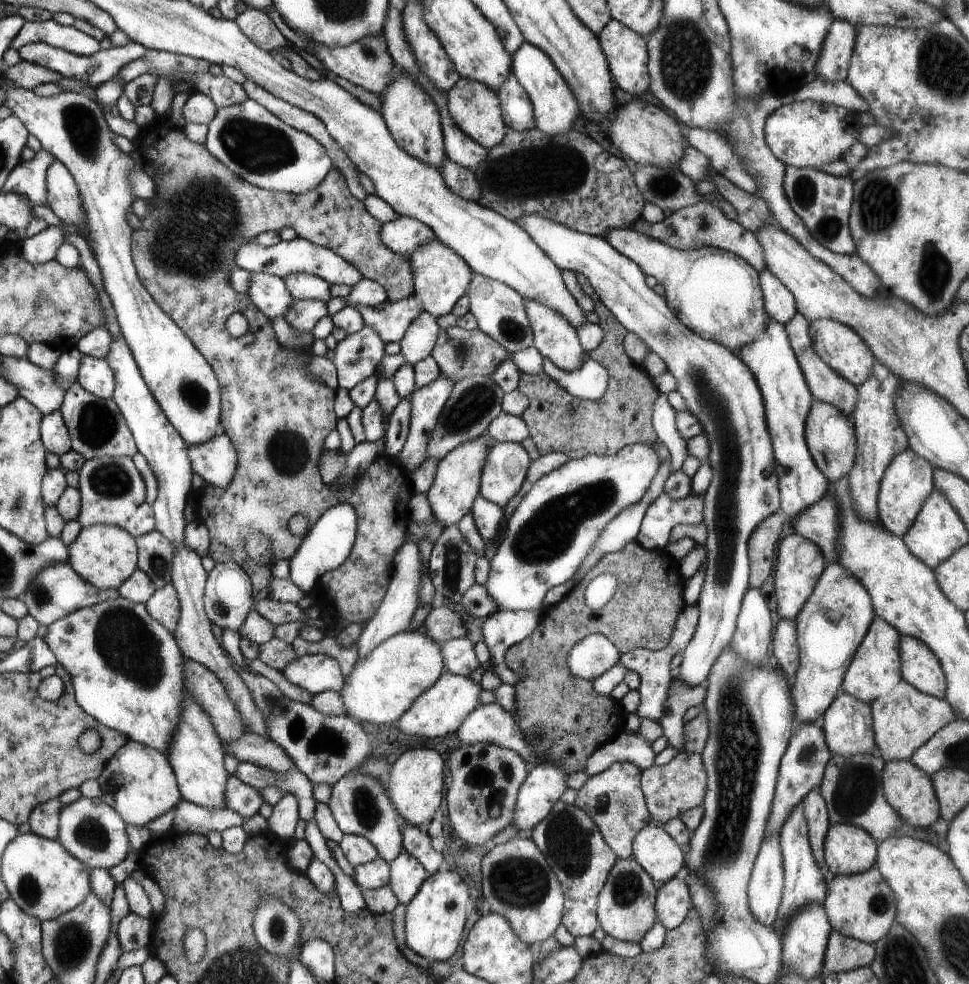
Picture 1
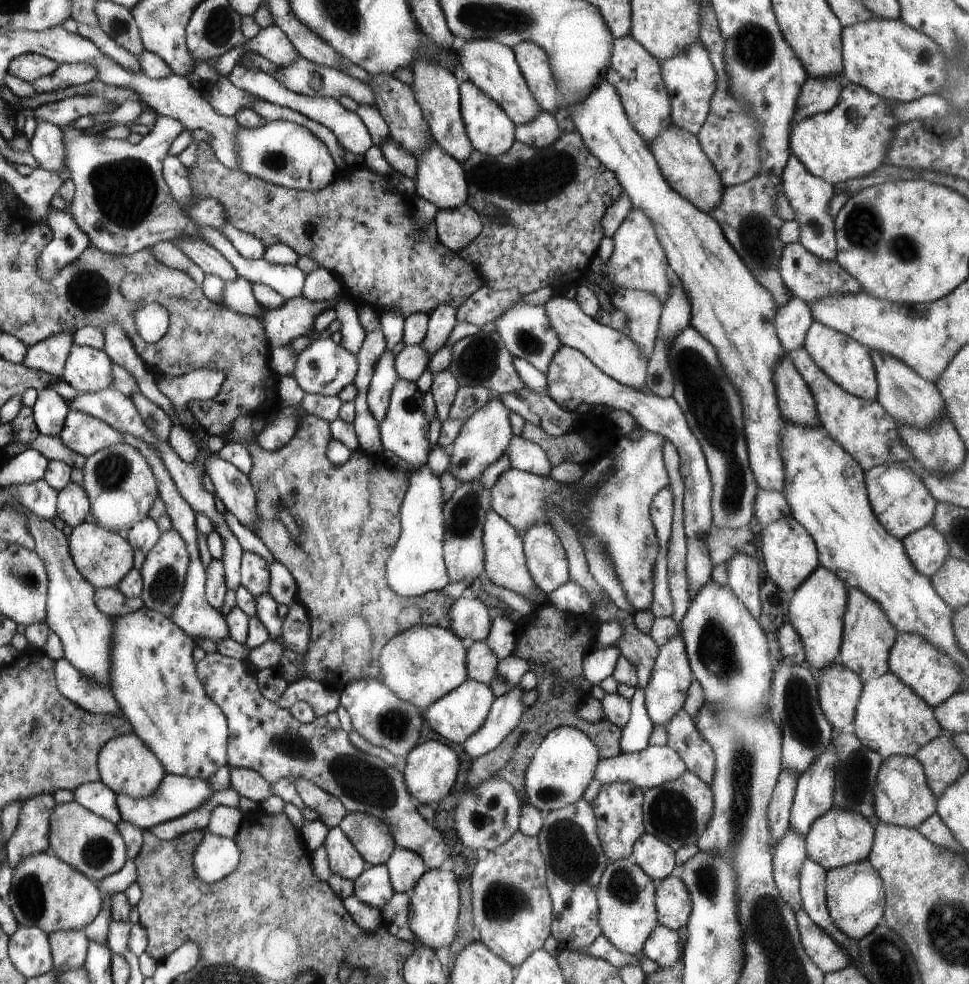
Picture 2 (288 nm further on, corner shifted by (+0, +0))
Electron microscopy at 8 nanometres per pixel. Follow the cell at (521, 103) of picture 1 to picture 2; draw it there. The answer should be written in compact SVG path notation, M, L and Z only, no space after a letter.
M541 110L533 116L531 122L515 126L515 142L523 142L527 146L545 148L551 142L555 142L559 136L561 136L561 130L557 128L555 116Z

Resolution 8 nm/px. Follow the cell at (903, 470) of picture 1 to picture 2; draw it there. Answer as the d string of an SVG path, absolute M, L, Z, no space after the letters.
M905 462L881 464L881 466L867 470L865 484L867 484L867 492L869 492L869 504L871 504L871 510L875 512L877 520L891 536L895 536L899 540L903 540L911 532L927 526L933 518L935 506L939 504L939 500L935 500L931 490L927 490L927 484L923 482L923 478Z

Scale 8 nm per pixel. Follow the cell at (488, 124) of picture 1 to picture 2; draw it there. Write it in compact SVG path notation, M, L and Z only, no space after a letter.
M469 80L459 84L459 96L461 96L461 100L459 100L461 102L461 120L465 124L465 132L473 144L473 148L483 154L489 154L489 156L499 156L499 154L507 152L511 148L511 144L515 142L515 124L505 114L505 110Z

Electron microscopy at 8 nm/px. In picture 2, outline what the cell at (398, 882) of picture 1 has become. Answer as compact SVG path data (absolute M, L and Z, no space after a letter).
M395 848L391 858L385 862L389 868L389 880L395 892L405 892L407 896L417 886L419 878L429 870L419 854L405 848Z

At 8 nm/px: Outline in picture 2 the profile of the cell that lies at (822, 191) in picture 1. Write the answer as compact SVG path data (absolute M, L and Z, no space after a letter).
M789 158L785 164L781 178L781 192L787 196L789 206L795 212L795 220L799 224L799 242L803 244L805 250L809 250L811 254L815 254L817 258L823 258L825 262L833 262L837 256L837 236L835 236L835 218L831 218L829 210L829 202L835 196L835 186L829 184L823 178L817 178L813 174L809 174L803 164L797 158Z

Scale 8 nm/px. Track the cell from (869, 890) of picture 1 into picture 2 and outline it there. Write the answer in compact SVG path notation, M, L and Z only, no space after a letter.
M865 862L847 864L841 868L833 868L825 878L825 894L827 894L827 910L841 934L845 934L851 942L859 942L881 922L885 910L885 888L879 872Z

